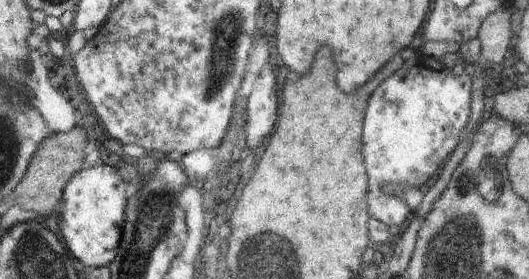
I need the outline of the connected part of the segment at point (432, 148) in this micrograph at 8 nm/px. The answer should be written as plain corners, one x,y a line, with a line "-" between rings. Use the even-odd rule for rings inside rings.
419,53
385,79
369,99
363,125
363,159
369,175
369,218
384,225
400,226
410,215
401,197
385,195
381,185
431,184
455,151
471,115
473,76
454,75
439,60

